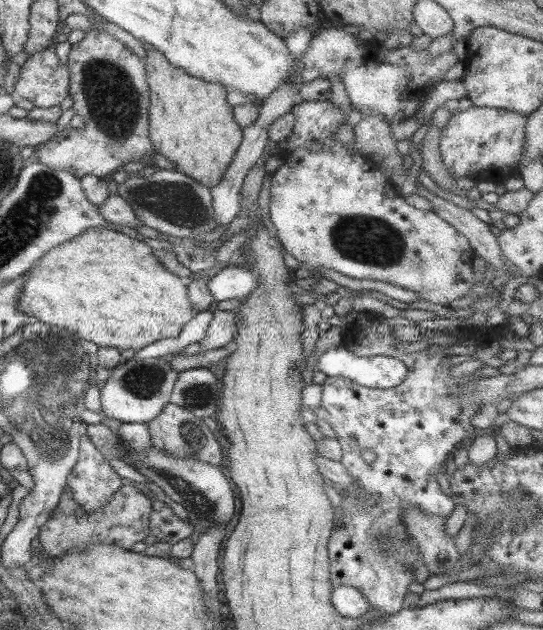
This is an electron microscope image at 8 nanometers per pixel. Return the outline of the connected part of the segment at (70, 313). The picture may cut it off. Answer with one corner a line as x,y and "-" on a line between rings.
92,227
86,230
86,233
80,234
52,248
42,256
42,260
38,259
38,264
28,270
28,278
26,278
26,282
22,285
20,297
17,298
17,310
28,316
28,318
32,318
33,320
34,318
38,318
40,322
46,322
46,324
50,324
50,326
72,328
80,338
93,342
99,347
111,346
121,351
128,350
129,348
134,348
134,350
137,351
160,339
178,337
180,331
182,331
182,327
198,314
197,311
193,310
193,305
188,298
187,282
166,269
164,264
162,264
158,258
154,257
152,248
143,244
143,242
138,242
136,246
130,246
130,248
128,248
128,246
122,246
122,244
116,244
116,246
112,246
112,248
106,248
104,234
102,234
102,232
106,232
106,230
105,227

